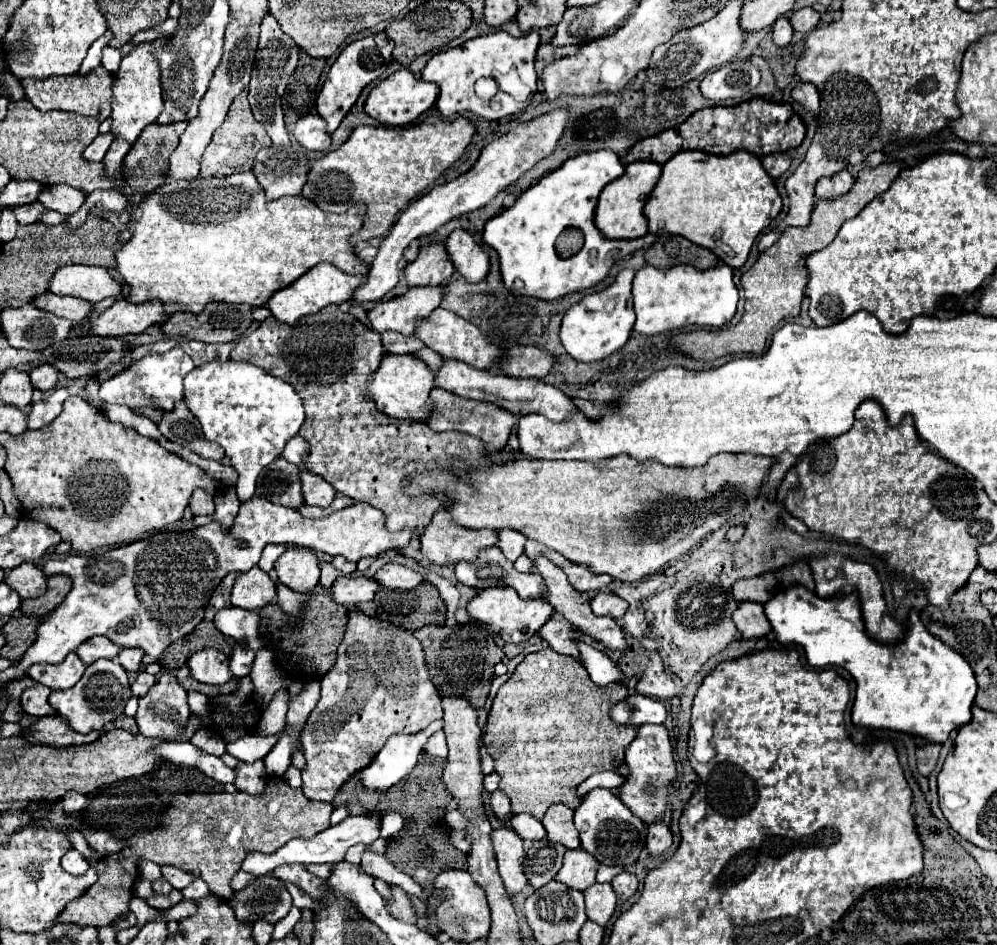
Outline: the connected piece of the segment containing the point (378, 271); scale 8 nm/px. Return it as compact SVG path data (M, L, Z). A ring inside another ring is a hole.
M556 109L556 111L550 111L542 117L536 117L532 121L520 123L514 131L510 131L504 137L486 145L482 149L478 161L474 163L474 167L466 175L462 175L462 177L458 177L458 179L454 179L446 185L438 185L430 193L412 201L406 207L406 211L400 215L398 223L392 227L388 237L382 239L380 251L378 251L378 255L376 255L372 267L370 267L368 279L366 279L366 283L362 283L352 293L350 303L366 303L366 301L376 303L376 301L380 301L398 283L398 277L400 277L398 263L402 259L402 251L410 245L410 241L414 241L422 235L430 235L438 227L442 227L446 221L450 221L452 217L458 217L458 215L468 213L468 211L476 211L476 209L484 207L488 201L492 201L506 185L514 183L520 175L524 175L540 159L548 157L556 149L558 139L564 133L566 119L568 119L568 111Z

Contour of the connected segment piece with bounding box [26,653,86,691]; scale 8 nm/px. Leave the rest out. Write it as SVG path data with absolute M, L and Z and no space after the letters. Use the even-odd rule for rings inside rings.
M70 653L62 663L58 665L48 665L48 663L38 663L32 665L26 675L32 677L34 681L60 691L60 689L68 689L72 687L84 673L86 665L80 661L80 657L76 653Z

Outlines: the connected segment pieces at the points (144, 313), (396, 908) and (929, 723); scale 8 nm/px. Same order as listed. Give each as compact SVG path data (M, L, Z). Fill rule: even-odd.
M118 299L110 309L106 309L102 315L92 313L88 317L88 321L92 321L92 325L88 327L88 333L92 335L108 335L108 337L124 337L128 333L142 333L146 331L150 325L162 323L168 317L168 313L162 309L162 301L154 299L154 301L146 301L146 303L132 303L128 299Z
M392 887L392 895L394 895L394 901L386 903L388 911L390 911L396 919L400 919L400 921L404 921L404 923L416 923L418 917L416 917L416 911L414 911L414 905L412 905L410 897L408 897L400 887Z
M792 585L776 593L776 597L772 595L768 603L764 603L764 615L770 621L772 631L776 633L780 643L796 643L804 647L808 663L812 667L840 665L854 677L856 681L856 699L852 707L854 725L874 727L874 729L894 729L894 731L920 735L930 743L946 743L952 729L958 729L972 719L970 707L976 695L976 677L972 667L964 657L958 657L958 653L952 651L950 645L942 643L938 637L932 637L926 631L916 609L910 611L906 637L902 639L902 643L896 643L896 645L880 643L866 635L856 591L822 599L816 593L808 591L806 587Z

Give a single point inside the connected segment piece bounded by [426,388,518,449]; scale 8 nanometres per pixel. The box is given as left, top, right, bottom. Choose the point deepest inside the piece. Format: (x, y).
(493, 425)

